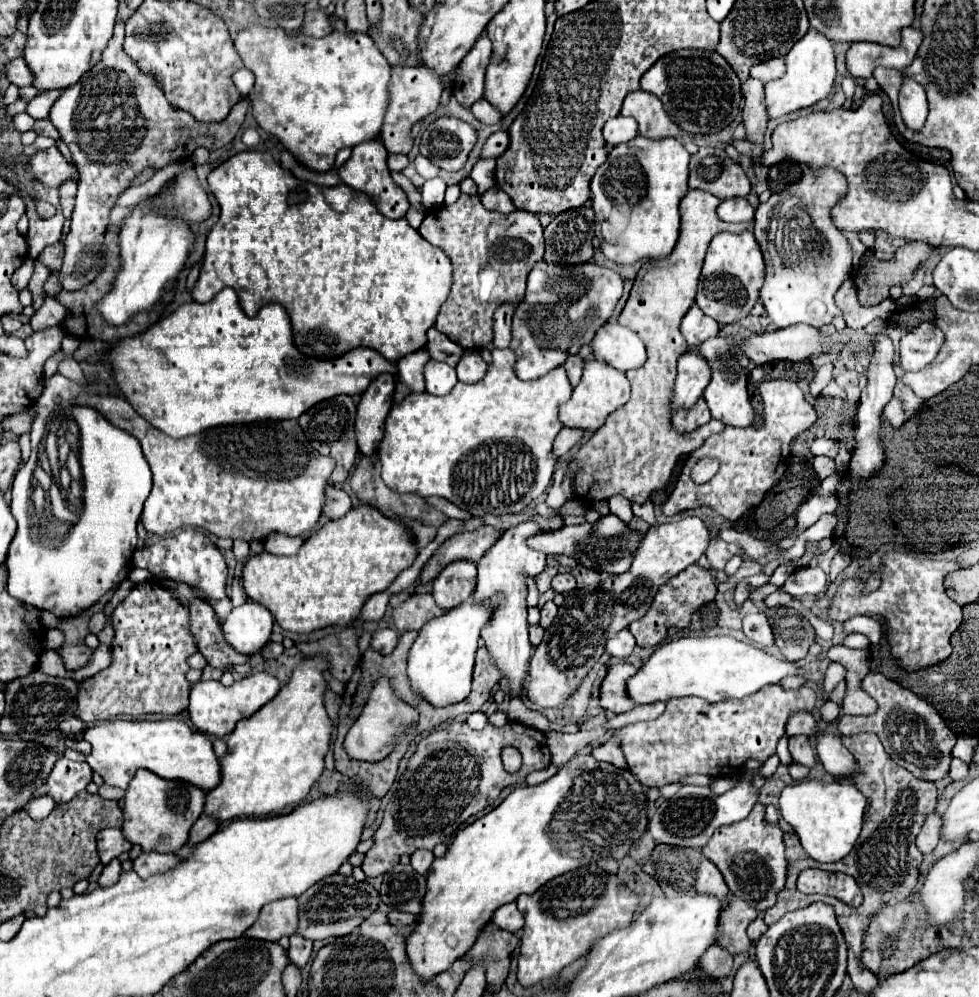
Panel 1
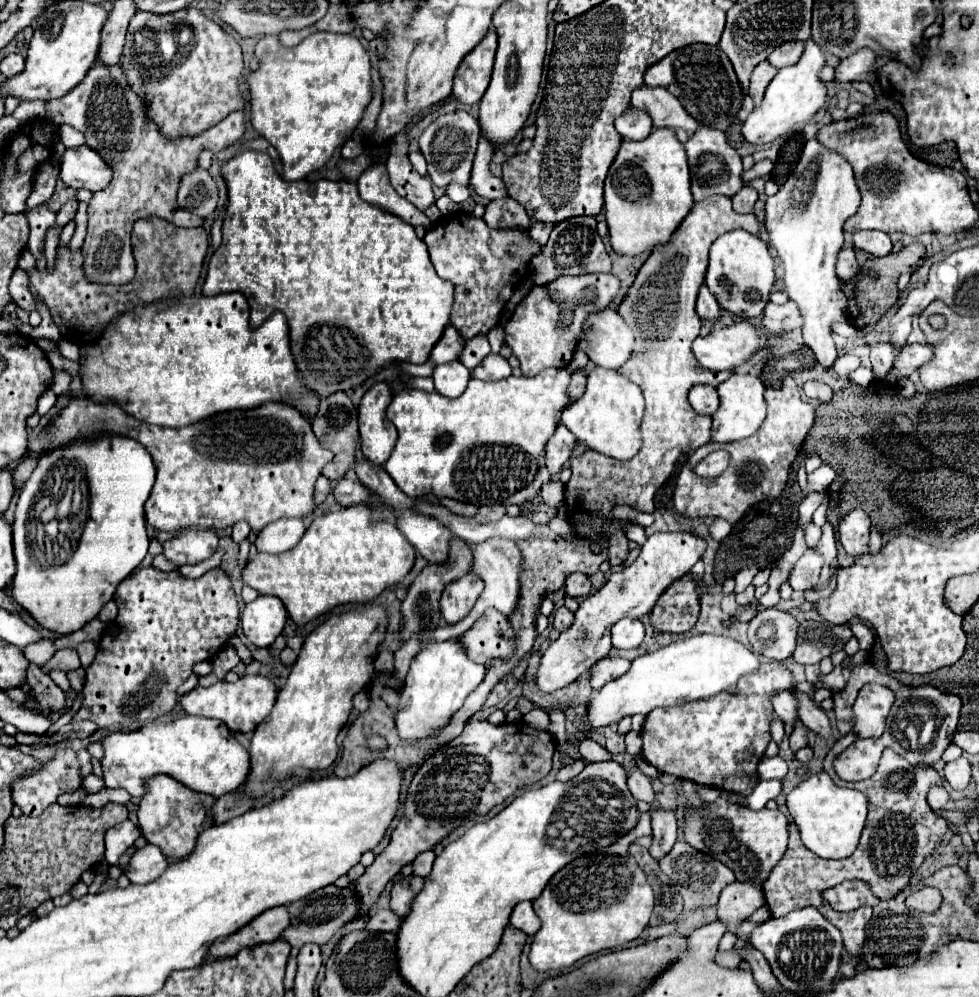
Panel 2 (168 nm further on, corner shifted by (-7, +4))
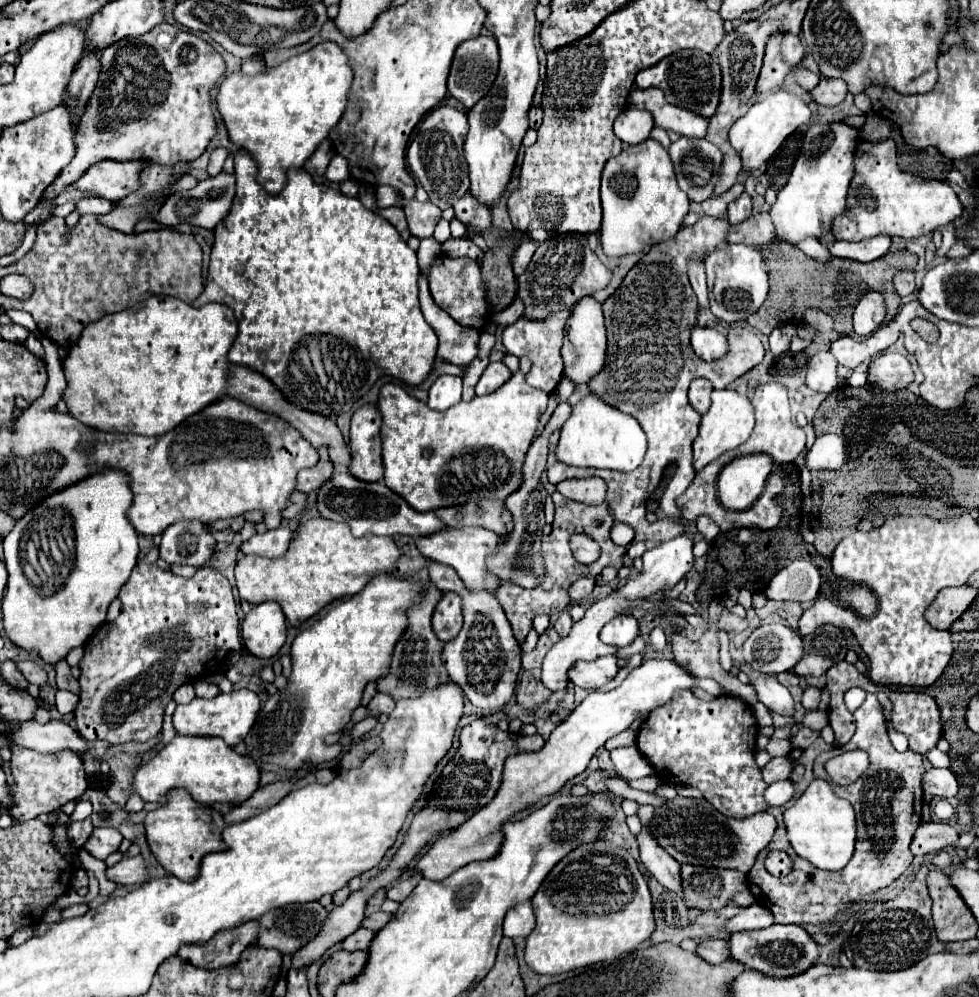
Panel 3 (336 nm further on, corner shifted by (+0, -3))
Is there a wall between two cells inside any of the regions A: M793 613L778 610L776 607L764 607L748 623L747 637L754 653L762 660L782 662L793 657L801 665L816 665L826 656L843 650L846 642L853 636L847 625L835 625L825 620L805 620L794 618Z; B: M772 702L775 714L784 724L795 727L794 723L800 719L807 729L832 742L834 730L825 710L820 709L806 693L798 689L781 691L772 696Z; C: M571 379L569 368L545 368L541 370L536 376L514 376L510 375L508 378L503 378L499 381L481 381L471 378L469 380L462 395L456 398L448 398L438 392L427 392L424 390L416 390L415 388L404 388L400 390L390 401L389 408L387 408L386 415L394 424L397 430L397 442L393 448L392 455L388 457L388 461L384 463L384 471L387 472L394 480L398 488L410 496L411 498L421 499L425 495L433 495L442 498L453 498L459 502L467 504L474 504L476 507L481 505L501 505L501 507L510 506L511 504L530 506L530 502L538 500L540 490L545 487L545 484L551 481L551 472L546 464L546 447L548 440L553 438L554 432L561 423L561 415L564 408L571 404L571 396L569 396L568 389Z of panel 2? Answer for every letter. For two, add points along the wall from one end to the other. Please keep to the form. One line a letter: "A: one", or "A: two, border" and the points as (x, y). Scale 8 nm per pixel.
A: two, border (799, 620), (796, 629), (795, 647), (790, 654), (791, 656)
B: two, border (790, 691), (796, 696), (798, 701), (799, 718)
C: one

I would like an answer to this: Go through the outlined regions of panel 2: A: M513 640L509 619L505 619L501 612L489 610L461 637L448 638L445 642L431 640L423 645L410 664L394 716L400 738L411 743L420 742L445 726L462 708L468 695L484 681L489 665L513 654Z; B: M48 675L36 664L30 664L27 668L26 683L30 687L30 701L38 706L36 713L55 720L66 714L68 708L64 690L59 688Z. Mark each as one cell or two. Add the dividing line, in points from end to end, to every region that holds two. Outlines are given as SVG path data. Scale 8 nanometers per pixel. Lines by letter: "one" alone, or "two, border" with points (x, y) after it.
A: two, border (461, 637), (460, 640), (468, 654), (486, 669)
B: one

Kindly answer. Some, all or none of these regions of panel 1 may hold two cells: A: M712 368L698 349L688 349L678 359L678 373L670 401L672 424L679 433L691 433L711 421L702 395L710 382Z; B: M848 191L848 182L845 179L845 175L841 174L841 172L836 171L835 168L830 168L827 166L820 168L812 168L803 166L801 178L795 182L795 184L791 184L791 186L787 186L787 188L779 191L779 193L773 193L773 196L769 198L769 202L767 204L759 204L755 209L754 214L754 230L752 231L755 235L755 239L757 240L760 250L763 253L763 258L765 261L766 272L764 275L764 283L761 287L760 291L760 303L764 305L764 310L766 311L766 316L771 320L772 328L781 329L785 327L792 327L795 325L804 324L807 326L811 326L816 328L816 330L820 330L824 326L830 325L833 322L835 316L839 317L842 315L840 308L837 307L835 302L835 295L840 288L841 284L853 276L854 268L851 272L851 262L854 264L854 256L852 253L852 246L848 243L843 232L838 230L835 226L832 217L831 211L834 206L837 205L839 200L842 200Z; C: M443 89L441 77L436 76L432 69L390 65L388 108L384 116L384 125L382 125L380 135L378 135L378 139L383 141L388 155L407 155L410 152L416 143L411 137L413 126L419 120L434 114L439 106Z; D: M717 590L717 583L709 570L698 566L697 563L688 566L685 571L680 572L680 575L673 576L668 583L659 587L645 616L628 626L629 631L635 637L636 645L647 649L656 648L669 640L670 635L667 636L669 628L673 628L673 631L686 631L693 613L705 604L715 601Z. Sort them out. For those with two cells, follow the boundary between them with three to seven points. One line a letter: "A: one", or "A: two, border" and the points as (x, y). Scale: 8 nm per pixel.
A: two, border (701, 397), (688, 407), (675, 410), (671, 414)
B: one
C: one
D: one

